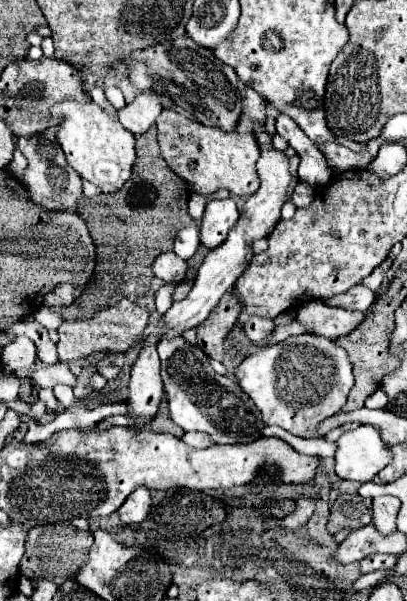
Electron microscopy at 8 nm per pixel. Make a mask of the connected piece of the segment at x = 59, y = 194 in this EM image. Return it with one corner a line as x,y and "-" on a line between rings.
48,129
42,133
42,137
32,137
32,139
18,139
18,149
22,155
28,159
28,167
24,169
20,183
24,183
30,201
50,209
50,211
78,211
82,195
82,181
80,175
66,163
62,147
54,139
54,129

